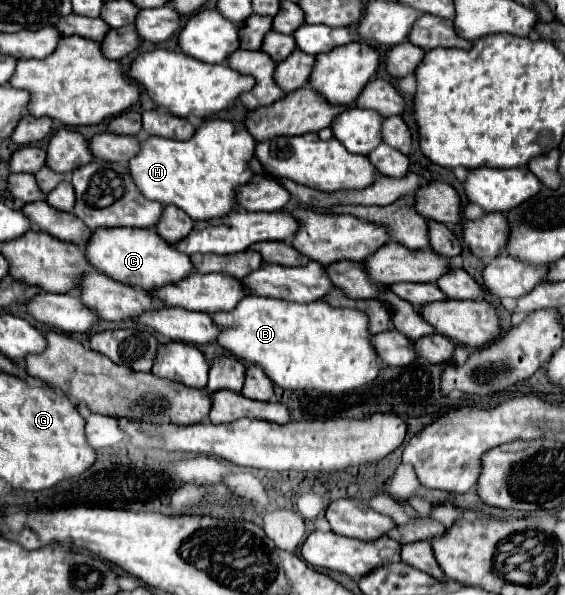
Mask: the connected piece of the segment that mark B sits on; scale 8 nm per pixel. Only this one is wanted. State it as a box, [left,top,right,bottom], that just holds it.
[213,296,379,392]

